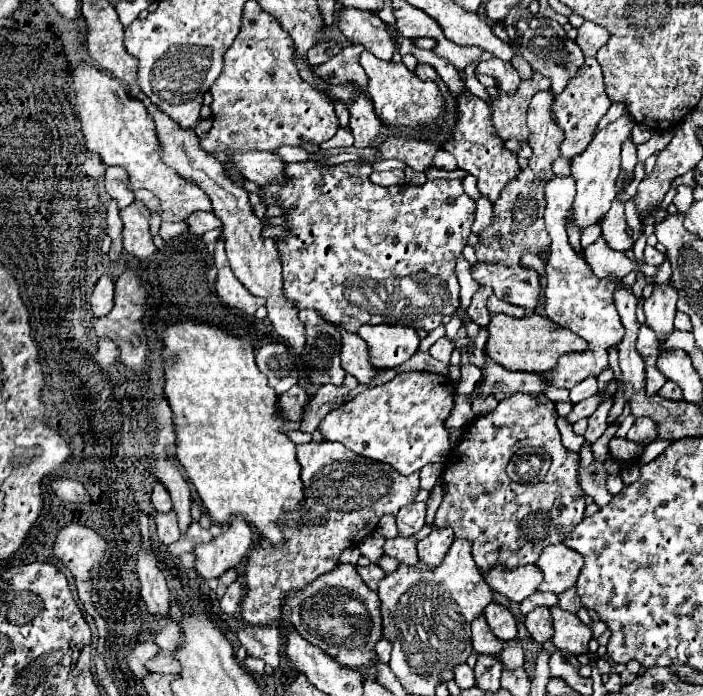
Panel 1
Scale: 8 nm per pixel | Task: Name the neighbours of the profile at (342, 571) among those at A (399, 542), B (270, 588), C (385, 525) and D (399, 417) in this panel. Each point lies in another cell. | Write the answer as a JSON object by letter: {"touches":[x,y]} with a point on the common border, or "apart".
{"A":"apart","B":{"touches":[303,588]},"C":"apart","D":"apart"}

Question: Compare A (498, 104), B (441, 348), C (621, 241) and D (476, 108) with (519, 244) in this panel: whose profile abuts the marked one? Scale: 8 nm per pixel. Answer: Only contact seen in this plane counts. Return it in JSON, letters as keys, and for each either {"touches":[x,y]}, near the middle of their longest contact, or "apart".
{"A":{"touches":[527,111]},"B":"apart","C":"apart","D":{"touches":[507,184]}}

